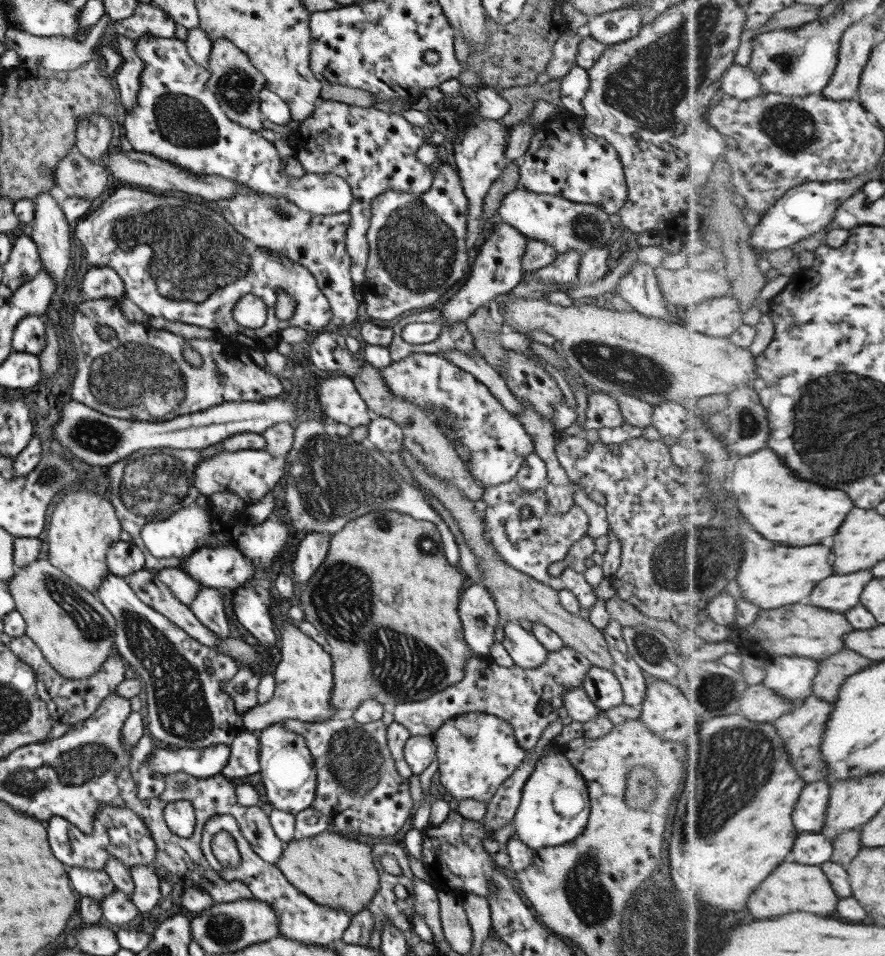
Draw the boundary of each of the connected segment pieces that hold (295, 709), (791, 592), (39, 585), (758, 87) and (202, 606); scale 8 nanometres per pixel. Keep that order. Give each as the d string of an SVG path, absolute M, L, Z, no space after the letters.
M283 624L281 628L281 656L273 670L275 690L268 702L257 705L241 714L243 726L247 731L258 732L268 724L277 723L284 718L298 721L334 718L335 710L330 706L333 690L332 659L325 647L307 638L295 625Z
M728 516L726 521L730 527L737 527L745 538L745 562L739 569L737 583L741 588L741 596L762 610L773 610L782 606L795 605L805 596L813 592L813 588L833 576L831 564L831 548L817 544L817 546L781 546L779 542L765 540L761 534L751 530L751 523L747 520L738 520L736 516Z
M47 559L16 568L7 581L14 610L25 622L27 636L52 669L67 680L91 677L113 653L115 621L95 595L76 585Z
M734 63L724 74L721 94L730 95L739 100L749 100L765 94L759 76L748 66Z
M200 587L189 606L197 620L205 624L211 633L217 634L219 639L230 637L229 626L223 613L223 597L226 595L226 590Z

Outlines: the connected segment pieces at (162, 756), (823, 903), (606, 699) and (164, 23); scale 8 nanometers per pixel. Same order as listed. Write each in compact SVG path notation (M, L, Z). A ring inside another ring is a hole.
M213 745L206 749L160 750L154 748L145 763L163 776L183 771L190 777L204 779L220 774L227 764L229 746Z
M785 862L759 886L759 890L751 896L749 908L757 918L775 918L791 912L813 912L819 916L827 916L837 910L840 898L835 894L834 886L829 882L827 874L823 872L822 865L804 865L799 862Z
M591 665L583 676L580 688L589 700L603 712L622 703L622 692L619 682L612 672Z
M137 3L129 17L113 21L116 33L135 42L141 35L173 37L174 22L158 6Z

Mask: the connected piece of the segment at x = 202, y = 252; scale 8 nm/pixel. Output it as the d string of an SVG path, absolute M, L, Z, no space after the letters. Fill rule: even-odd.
M120 186L101 202L97 210L72 224L71 232L83 246L89 267L107 266L115 271L124 286L124 294L148 314L151 322L171 320L195 324L214 330L220 336L233 338L240 347L249 348L252 352L273 349L281 340L280 331L287 326L319 333L325 330L327 323L330 324L330 306L307 269L279 252L256 247L234 226L215 214L211 206L203 206L203 202L183 202L183 198L171 198L171 194L152 194L147 189ZM277 290L287 292L297 302L293 315L285 321L277 319L273 312ZM246 294L260 298L266 306L266 321L262 327L245 328L233 320L232 308Z

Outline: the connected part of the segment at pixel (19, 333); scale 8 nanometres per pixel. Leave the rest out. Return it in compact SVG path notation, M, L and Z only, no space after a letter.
M34 314L24 316L15 325L11 338L13 351L39 354L46 345L46 330L42 318Z

